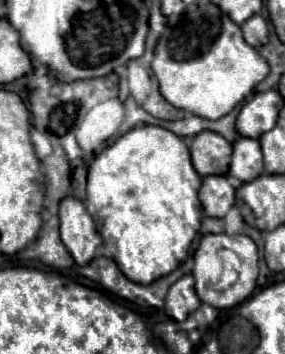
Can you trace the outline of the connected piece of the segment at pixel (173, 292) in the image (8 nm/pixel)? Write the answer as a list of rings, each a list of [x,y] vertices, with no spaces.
[[[183,276],[169,288],[165,298],[165,312],[177,322],[183,322],[193,310],[197,310],[199,304],[201,302],[193,288],[193,276]]]

